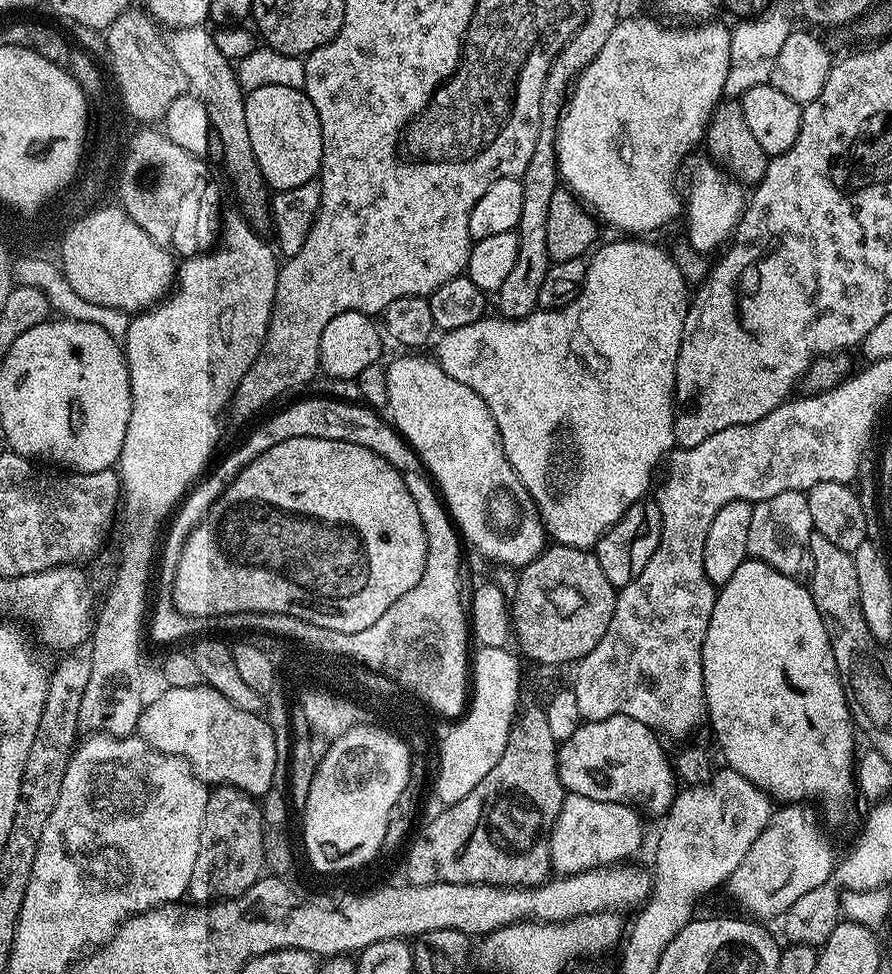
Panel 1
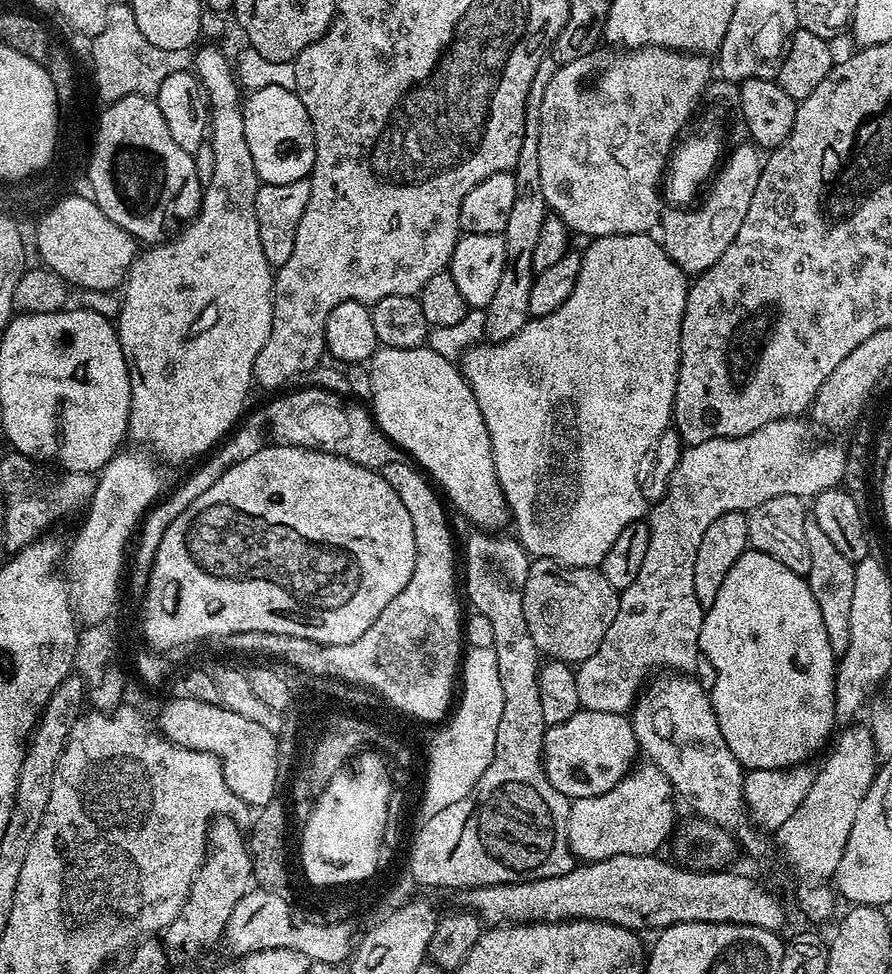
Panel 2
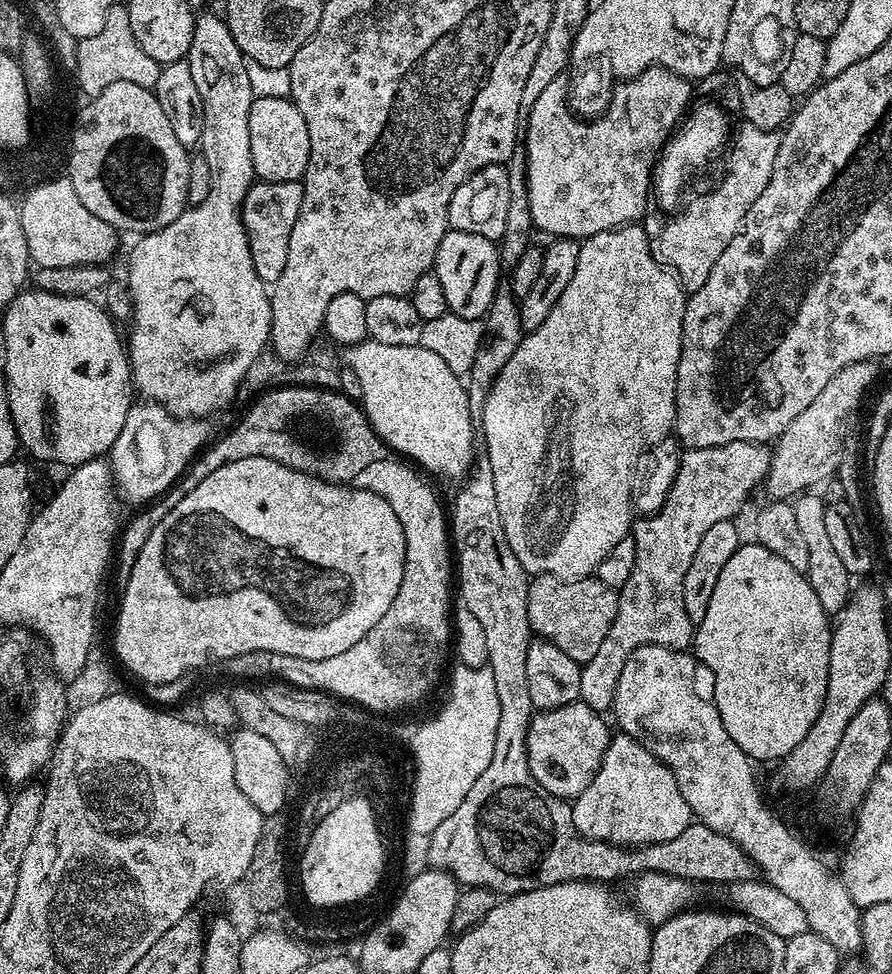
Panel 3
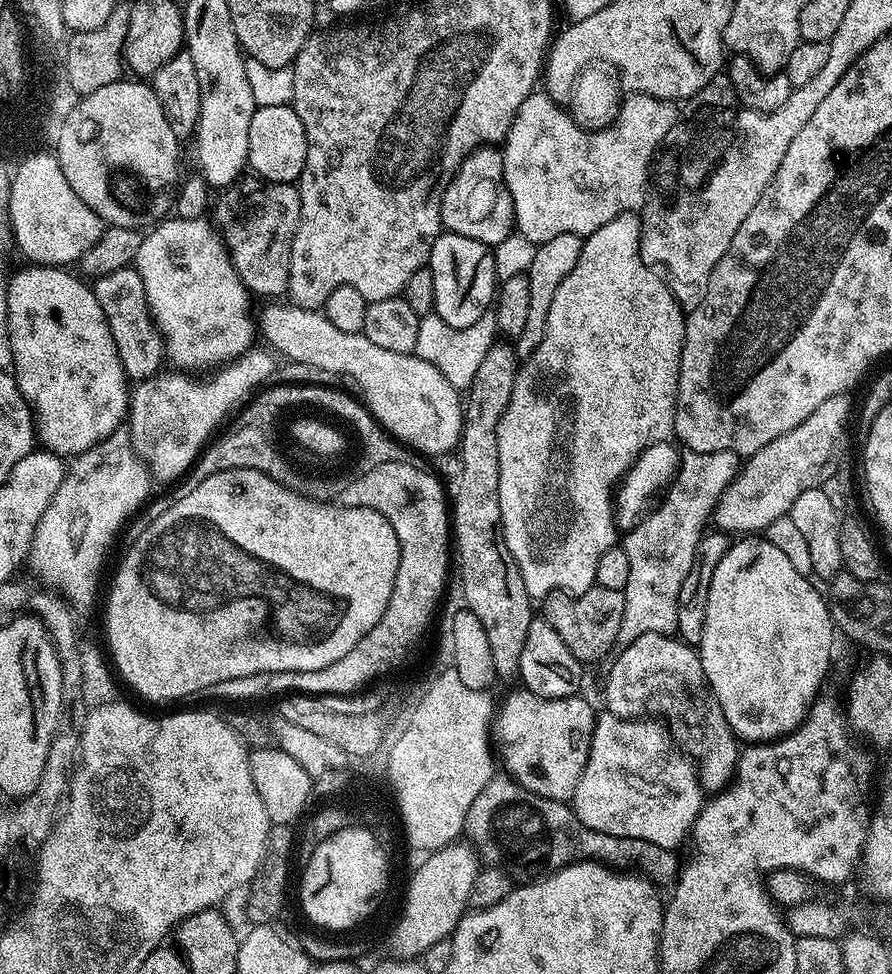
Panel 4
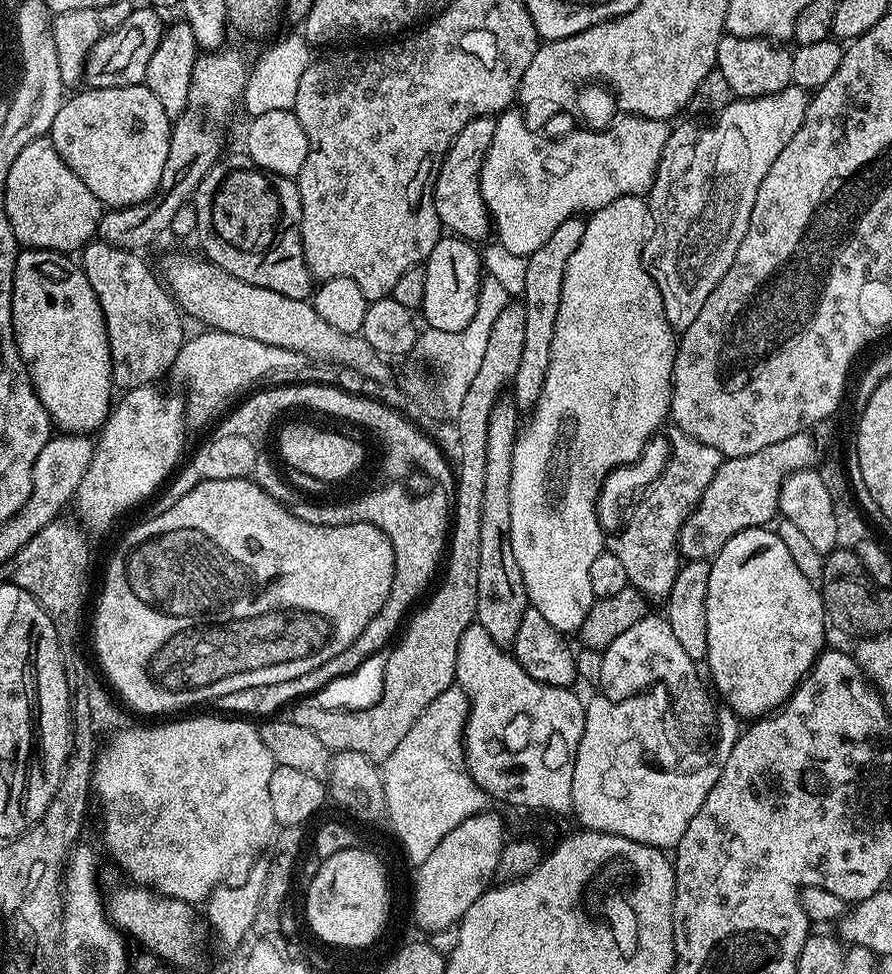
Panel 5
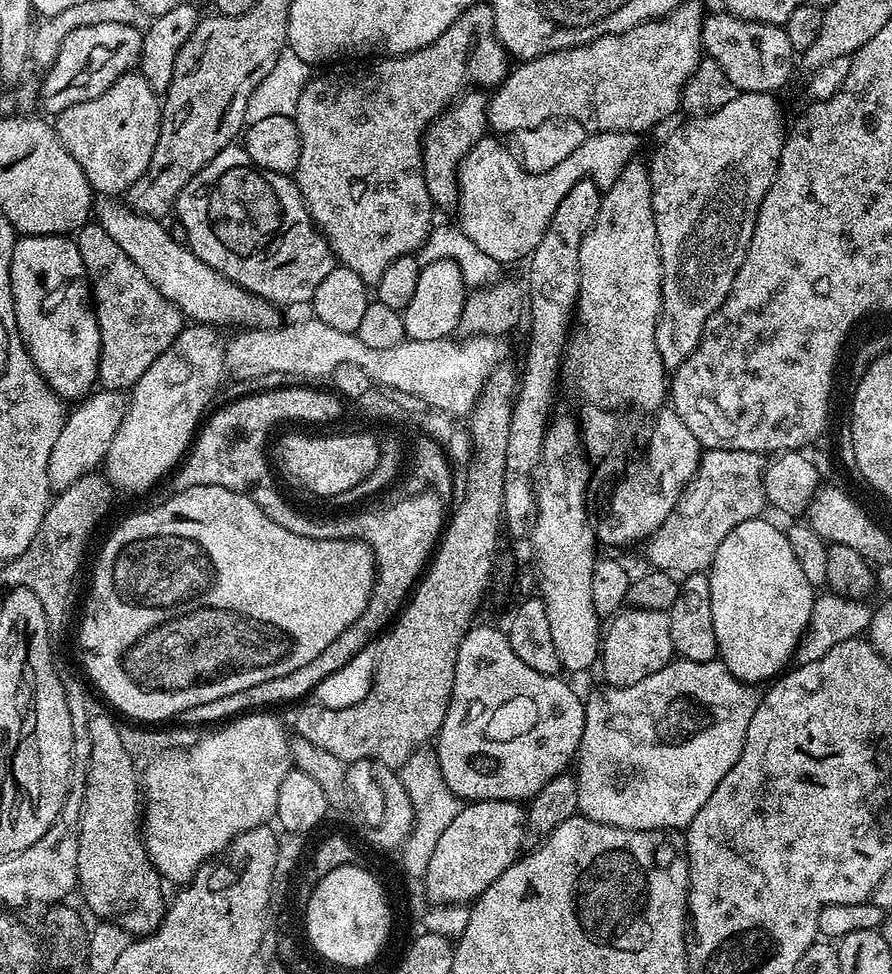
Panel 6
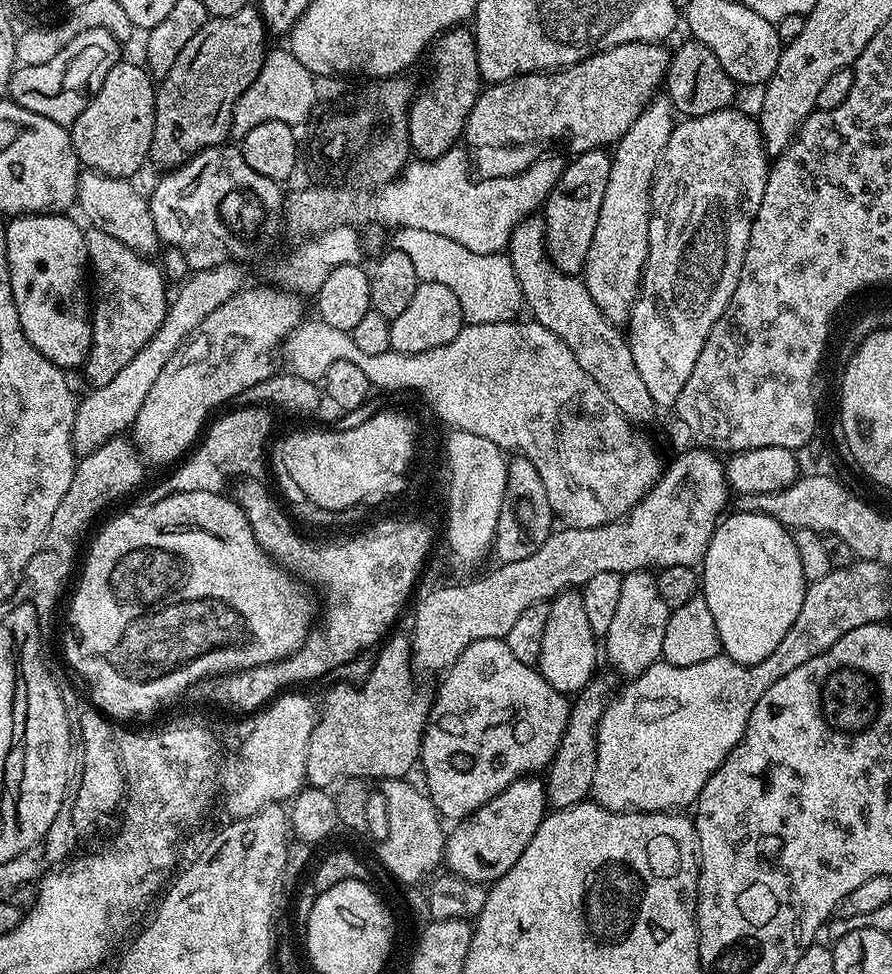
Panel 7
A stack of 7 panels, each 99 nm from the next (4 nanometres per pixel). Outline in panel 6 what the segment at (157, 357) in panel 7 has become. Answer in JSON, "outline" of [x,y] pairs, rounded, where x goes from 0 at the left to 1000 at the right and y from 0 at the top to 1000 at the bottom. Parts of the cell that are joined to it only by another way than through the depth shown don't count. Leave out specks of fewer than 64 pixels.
{"outline":[[[108,400],[95,407],[82,419],[85,420],[82,423],[80,420],[73,426],[70,446],[65,446],[61,462],[56,462],[54,490],[56,499],[64,506],[87,495],[87,491],[104,488],[115,477],[117,468],[123,462],[123,454],[128,454],[128,446],[132,446],[132,437],[137,437],[143,412],[139,402]]]}

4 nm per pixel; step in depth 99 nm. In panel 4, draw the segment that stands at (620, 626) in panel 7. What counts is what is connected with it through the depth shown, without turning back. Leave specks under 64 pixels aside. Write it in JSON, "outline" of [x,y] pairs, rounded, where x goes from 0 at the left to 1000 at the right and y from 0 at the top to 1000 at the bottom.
{"outline":[[[730,649],[698,662],[689,674],[691,679],[683,684],[677,698],[676,726],[698,739],[739,733],[749,751],[783,785],[784,808],[794,815],[815,810],[825,795],[827,757],[821,753],[790,699],[784,668],[757,652]]]}

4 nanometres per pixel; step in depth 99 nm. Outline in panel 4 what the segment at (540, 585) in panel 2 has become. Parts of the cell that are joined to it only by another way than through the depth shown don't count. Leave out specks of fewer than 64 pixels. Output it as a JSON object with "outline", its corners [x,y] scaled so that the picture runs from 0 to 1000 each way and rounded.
{"outline":[[[666,602],[651,612],[620,610],[609,620],[609,636],[614,637],[621,647],[626,647],[626,652],[630,659],[635,659],[639,671],[643,671],[643,676],[648,676],[651,682],[663,684],[667,678],[675,677],[682,668],[685,670],[692,664],[693,647],[700,633],[698,608]]]}

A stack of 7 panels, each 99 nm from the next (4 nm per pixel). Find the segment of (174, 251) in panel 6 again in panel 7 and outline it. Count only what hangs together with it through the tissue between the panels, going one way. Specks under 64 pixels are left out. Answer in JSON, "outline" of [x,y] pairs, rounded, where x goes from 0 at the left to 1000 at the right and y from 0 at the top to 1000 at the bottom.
{"outline":[[[91,176],[86,184],[85,209],[102,233],[114,236],[114,240],[123,240],[123,244],[132,244],[132,248],[146,253],[146,257],[156,259],[157,262],[169,264],[170,258],[175,255],[175,259],[180,254],[179,244],[173,236],[163,198],[157,198],[148,188],[147,184],[137,181]]]}

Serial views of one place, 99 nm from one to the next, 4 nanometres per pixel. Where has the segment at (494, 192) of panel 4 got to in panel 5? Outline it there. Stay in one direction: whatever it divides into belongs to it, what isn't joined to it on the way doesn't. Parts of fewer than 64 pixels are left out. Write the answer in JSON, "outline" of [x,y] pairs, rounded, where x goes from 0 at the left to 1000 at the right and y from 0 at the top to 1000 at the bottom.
{"outline":[[[549,119],[531,121],[509,142],[502,157],[494,164],[492,174],[484,189],[484,206],[494,231],[506,241],[526,248],[543,248],[553,237],[552,224],[547,221],[547,213],[540,203],[538,180],[540,166],[549,154],[552,139],[556,132],[556,124]]]}

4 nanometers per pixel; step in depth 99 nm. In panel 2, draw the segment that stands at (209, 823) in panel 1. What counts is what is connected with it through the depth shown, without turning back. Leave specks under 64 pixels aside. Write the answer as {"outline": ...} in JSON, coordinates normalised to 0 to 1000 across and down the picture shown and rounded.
{"outline":[[[248,836],[233,848],[233,874],[229,881],[229,887],[222,893],[217,906],[213,910],[213,918],[204,930],[204,934],[191,947],[182,958],[182,965],[189,974],[198,973],[202,977],[224,977],[237,969],[247,969],[251,960],[253,947],[258,945],[258,938],[262,938],[262,930],[277,918],[284,915],[285,905],[283,895],[283,877],[279,875],[279,863],[276,854],[260,843],[261,839]]]}

